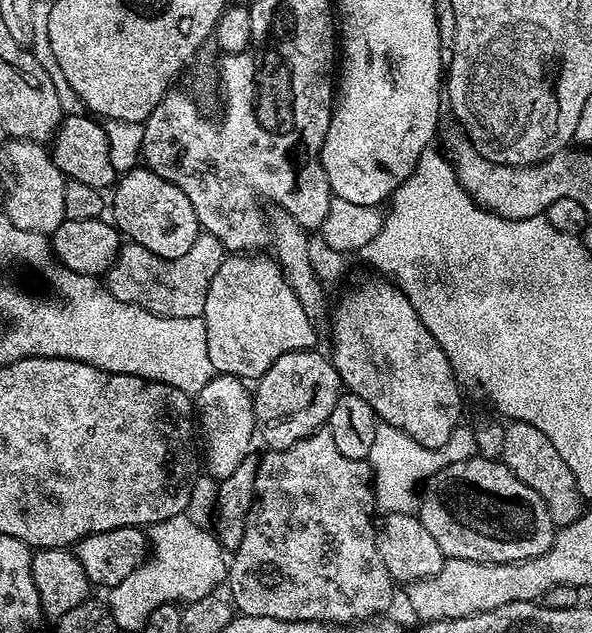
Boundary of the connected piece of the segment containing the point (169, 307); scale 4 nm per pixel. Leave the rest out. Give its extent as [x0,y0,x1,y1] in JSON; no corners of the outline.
[106,232,226,318]

